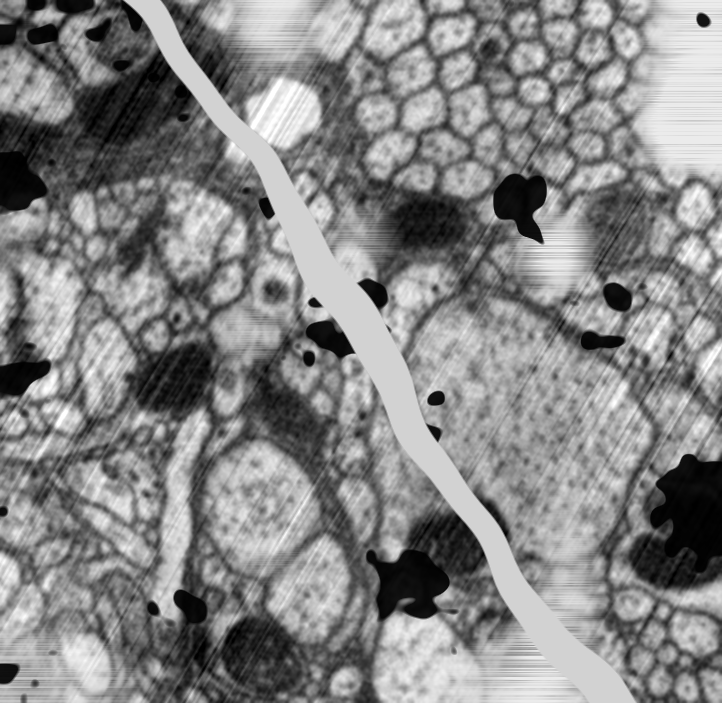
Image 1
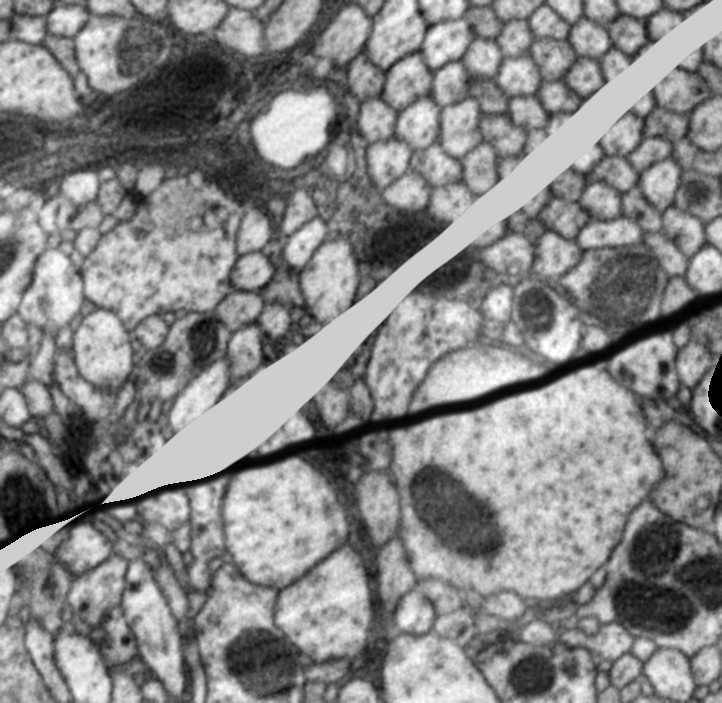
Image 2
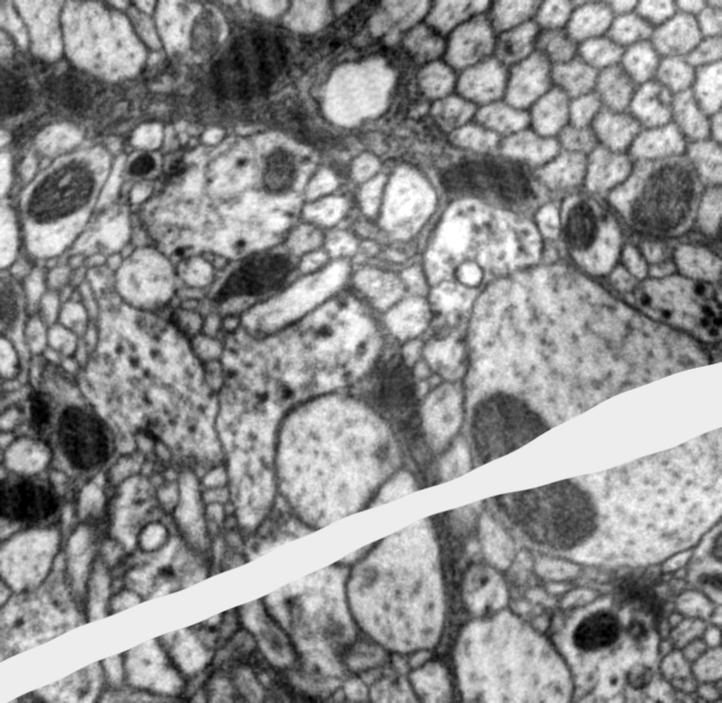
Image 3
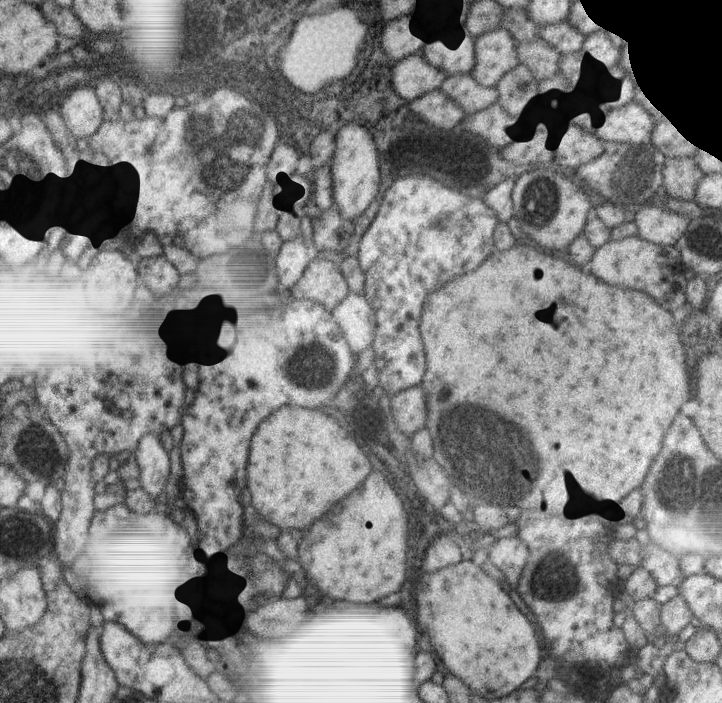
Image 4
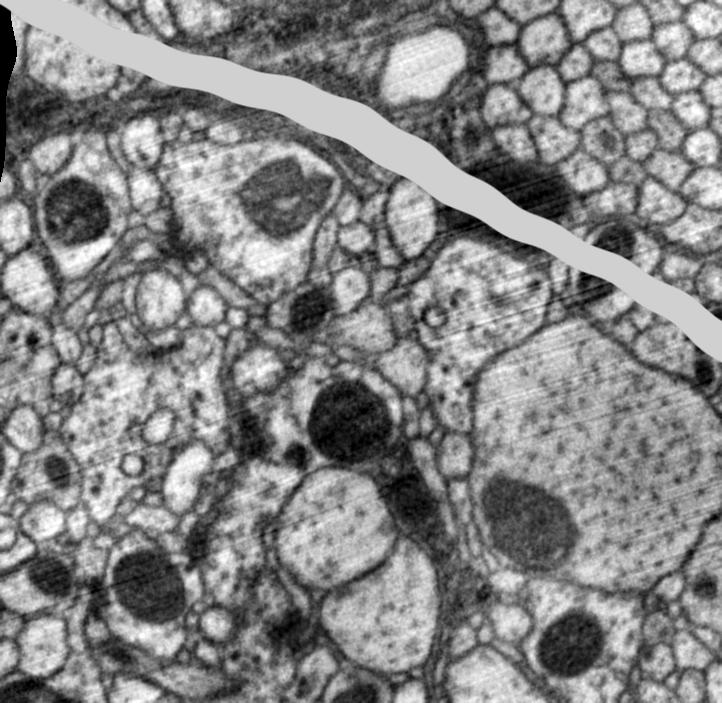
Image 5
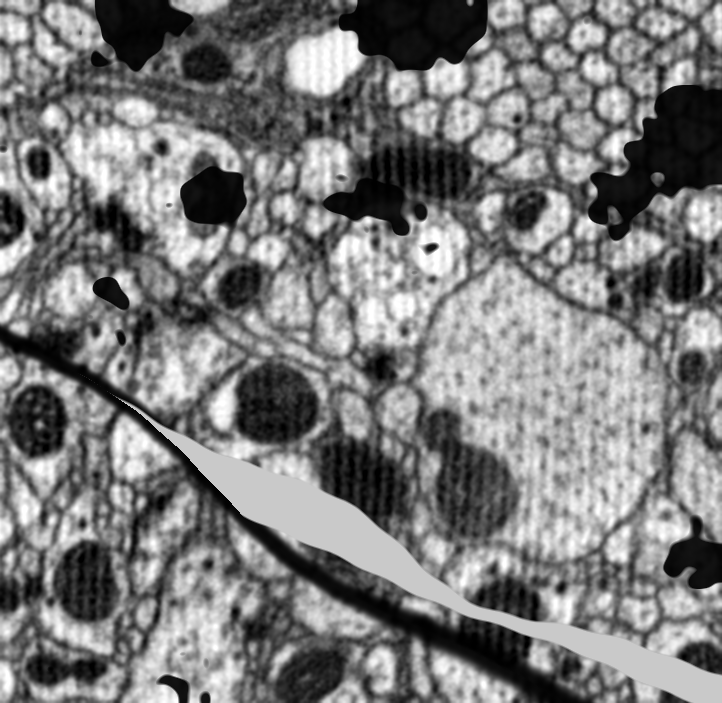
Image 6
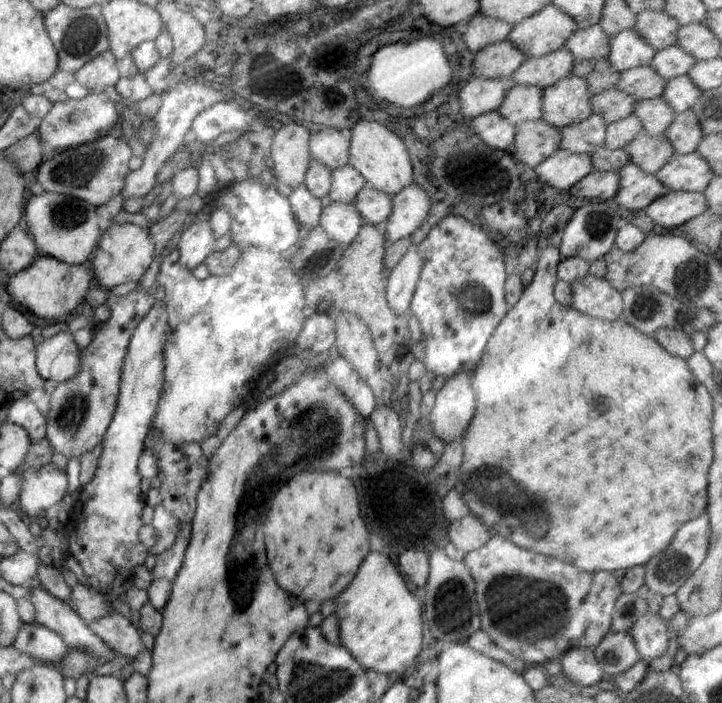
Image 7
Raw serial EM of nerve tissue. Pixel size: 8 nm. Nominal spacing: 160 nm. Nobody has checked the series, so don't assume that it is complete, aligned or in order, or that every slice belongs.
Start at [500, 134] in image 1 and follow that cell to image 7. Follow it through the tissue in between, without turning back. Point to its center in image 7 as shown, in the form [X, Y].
[584, 138]

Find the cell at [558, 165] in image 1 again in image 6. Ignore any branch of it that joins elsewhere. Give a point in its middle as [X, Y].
[582, 129]

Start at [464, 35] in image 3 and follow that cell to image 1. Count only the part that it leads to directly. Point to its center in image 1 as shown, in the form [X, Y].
[415, 70]

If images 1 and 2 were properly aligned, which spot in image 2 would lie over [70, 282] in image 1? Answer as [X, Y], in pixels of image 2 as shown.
[62, 286]

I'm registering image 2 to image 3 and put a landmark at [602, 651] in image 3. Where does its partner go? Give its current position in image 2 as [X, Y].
[540, 687]

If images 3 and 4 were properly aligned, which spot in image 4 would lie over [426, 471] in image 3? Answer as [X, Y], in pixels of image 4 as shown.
[387, 478]

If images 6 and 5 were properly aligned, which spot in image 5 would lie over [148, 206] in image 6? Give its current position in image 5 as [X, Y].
[242, 212]

